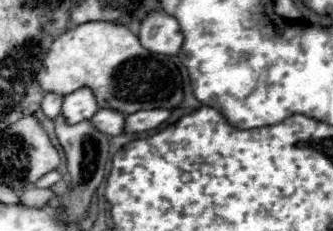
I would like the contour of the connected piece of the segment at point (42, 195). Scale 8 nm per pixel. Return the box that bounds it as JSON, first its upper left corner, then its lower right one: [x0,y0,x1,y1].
[21,187,55,207]

